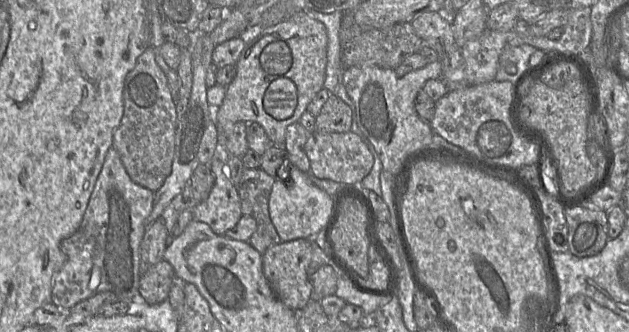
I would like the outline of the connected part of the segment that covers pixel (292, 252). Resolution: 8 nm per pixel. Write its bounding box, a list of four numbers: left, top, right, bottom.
[262,239,313,312]

